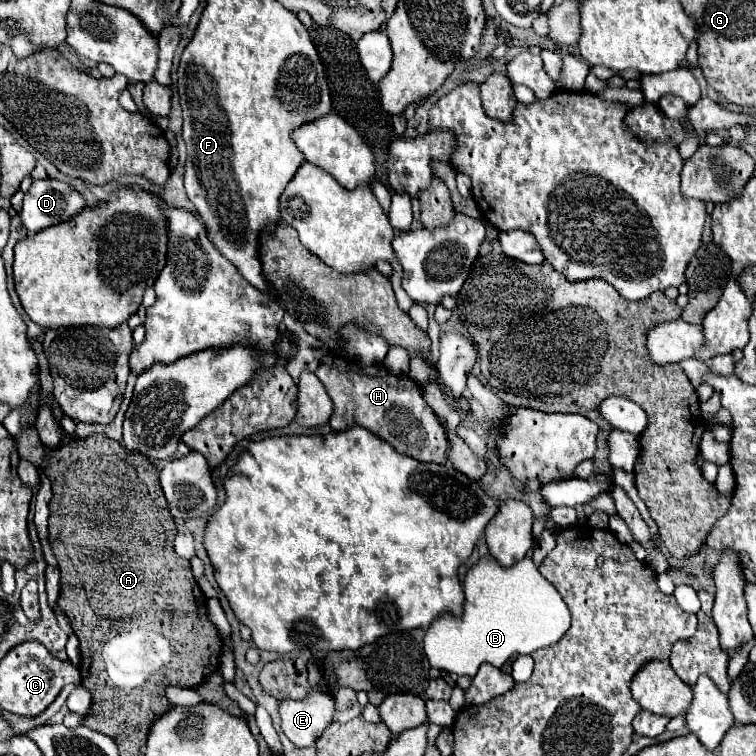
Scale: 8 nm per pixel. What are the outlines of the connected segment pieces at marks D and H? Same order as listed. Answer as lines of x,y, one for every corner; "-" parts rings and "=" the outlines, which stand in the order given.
46,178
34,180
30,190
24,194
20,218
26,230
30,234
36,234
46,226
70,220
82,208
86,208
86,202
72,186
=
336,354
322,358
316,376
334,402
334,412
328,422
332,430
364,426
406,456
412,456
420,462
446,464
448,438
438,424
434,410
430,410
430,406
424,402
420,388
408,376
394,376
386,368
376,368
372,374
356,372
344,358

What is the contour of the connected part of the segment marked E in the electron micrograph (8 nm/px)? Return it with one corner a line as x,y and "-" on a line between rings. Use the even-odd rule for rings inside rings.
312,690
302,700
282,700
278,712
286,738
300,748
312,746
332,722
334,700
326,692

